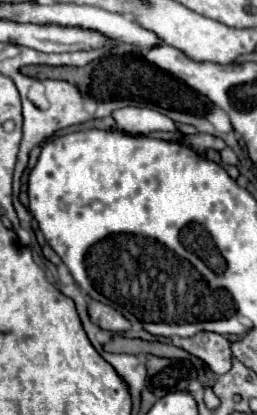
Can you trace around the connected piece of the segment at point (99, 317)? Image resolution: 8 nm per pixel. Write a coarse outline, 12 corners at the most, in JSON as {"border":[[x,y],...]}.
{"border":[[96,300],[88,316],[102,330],[126,332],[130,322],[120,312]]}

